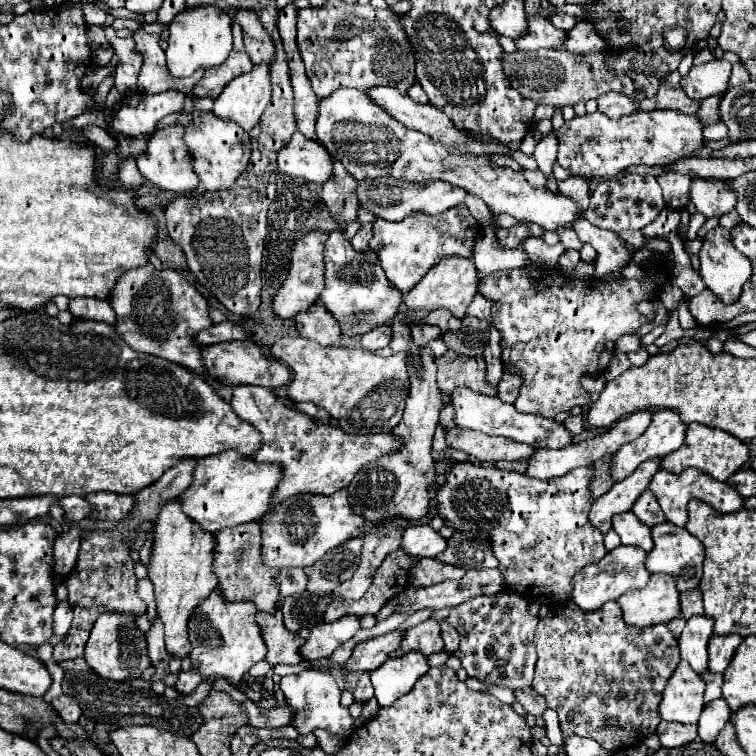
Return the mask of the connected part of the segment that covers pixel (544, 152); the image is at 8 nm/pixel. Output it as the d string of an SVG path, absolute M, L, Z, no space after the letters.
M548 134L548 136L542 136L536 150L534 150L534 158L540 166L540 170L548 176L548 184L546 188L552 188L554 192L560 192L558 190L558 184L556 184L556 178L552 174L552 166L556 162L556 148L558 148L558 140L554 134Z

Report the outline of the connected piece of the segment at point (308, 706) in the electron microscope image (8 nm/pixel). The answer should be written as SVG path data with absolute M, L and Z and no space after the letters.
M308 668L300 674L284 676L280 680L280 688L288 704L296 708L296 716L292 724L300 734L308 734L314 728L324 728L330 734L350 734L354 726L354 718L350 716L348 708L340 706L340 688L330 668Z

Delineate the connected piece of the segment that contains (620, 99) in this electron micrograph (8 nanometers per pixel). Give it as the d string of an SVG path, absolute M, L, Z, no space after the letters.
M608 92L598 98L598 110L610 118L620 118L632 112L638 112L638 102L622 92Z

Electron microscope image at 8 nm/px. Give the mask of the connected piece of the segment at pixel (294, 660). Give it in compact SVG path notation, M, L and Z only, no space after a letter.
M276 606L276 612L266 614L258 612L256 614L258 624L262 626L262 636L268 646L266 660L270 664L300 664L300 646L304 644L304 638L298 636L298 632L290 632L284 626L284 616L282 616L282 606Z

